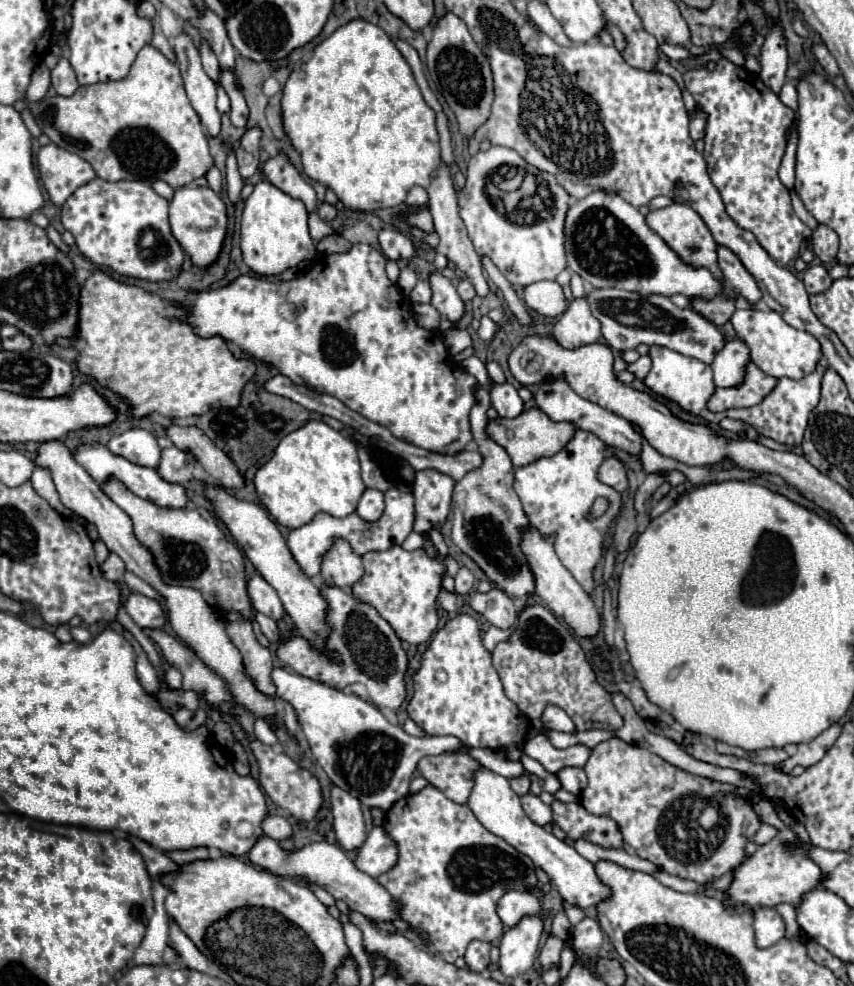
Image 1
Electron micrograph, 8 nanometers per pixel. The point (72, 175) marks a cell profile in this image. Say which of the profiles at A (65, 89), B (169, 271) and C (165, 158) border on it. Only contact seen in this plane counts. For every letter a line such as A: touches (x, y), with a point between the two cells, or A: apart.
A: apart
B: touches (76, 189)
C: touches (77, 155)

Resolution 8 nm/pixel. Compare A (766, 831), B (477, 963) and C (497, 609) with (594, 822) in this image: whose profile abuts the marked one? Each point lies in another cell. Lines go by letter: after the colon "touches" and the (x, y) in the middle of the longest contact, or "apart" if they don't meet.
A: apart
B: apart
C: apart

